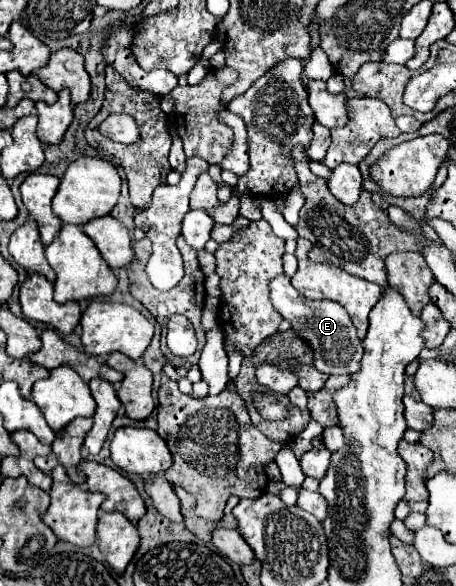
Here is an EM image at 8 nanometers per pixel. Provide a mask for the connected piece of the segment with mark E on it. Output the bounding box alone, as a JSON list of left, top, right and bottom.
[270,273,362,373]

